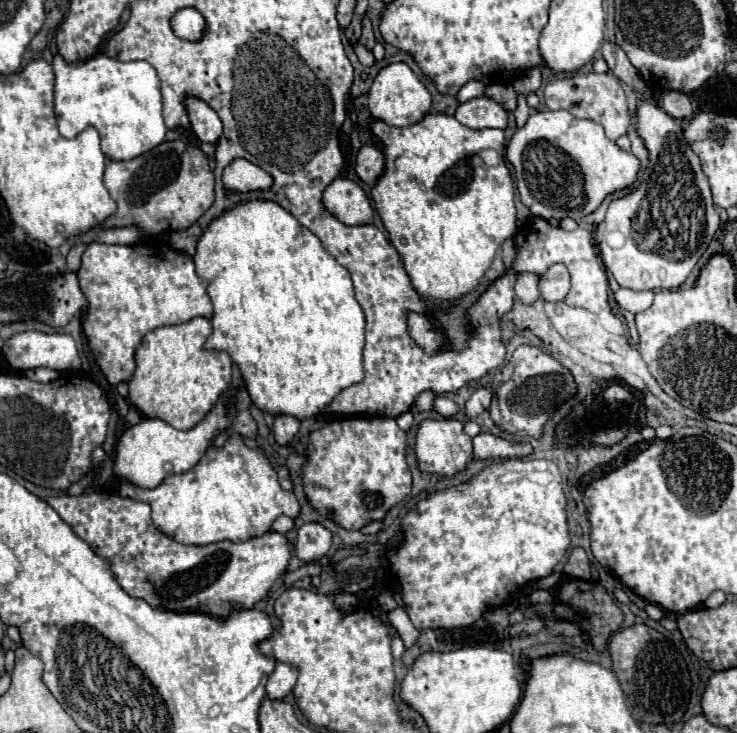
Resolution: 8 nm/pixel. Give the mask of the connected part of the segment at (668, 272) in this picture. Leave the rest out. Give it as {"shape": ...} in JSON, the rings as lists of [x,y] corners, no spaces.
{"shape":[[[640,101],[636,129],[650,151],[650,165],[642,175],[642,183],[630,195],[610,203],[602,229],[600,257],[620,287],[632,291],[676,289],[704,255],[720,219],[700,161],[674,117],[658,107],[656,101]]]}

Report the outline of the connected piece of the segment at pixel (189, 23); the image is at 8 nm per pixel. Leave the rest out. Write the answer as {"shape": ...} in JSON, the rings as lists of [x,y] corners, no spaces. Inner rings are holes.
{"shape":[[[184,7],[176,11],[170,19],[170,25],[174,35],[186,41],[200,41],[208,29],[204,15],[194,7]]]}

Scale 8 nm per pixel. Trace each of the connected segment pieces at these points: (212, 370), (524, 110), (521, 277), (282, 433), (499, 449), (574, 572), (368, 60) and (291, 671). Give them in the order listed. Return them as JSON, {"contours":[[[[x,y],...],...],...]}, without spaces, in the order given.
{"contours":[[[[196,317],[180,325],[170,325],[170,327],[160,327],[150,331],[142,339],[136,351],[136,373],[128,383],[128,399],[131,405],[136,407],[144,417],[158,417],[176,429],[196,427],[218,403],[218,399],[222,399],[228,393],[230,379],[232,379],[230,357],[224,351],[202,349],[210,333],[212,333],[212,325],[204,317]]],[[[518,95],[518,107],[514,111],[514,117],[516,117],[516,125],[518,127],[522,127],[528,121],[528,117],[530,117],[530,107],[528,107],[524,95]]],[[[516,273],[516,295],[524,301],[524,303],[532,303],[536,299],[540,299],[540,291],[538,291],[538,277],[534,273]]],[[[278,415],[274,421],[272,433],[274,433],[274,439],[278,445],[288,445],[294,439],[294,435],[298,433],[298,429],[300,429],[298,419],[294,419],[290,415]]],[[[480,433],[474,437],[474,457],[476,459],[514,459],[532,455],[532,445],[528,441],[508,441],[492,433]]],[[[574,547],[570,557],[568,557],[568,563],[564,567],[564,573],[568,577],[576,577],[576,579],[584,579],[584,581],[590,581],[590,565],[588,565],[588,555],[582,547]]],[[[356,43],[354,45],[354,51],[356,51],[356,55],[358,55],[358,59],[360,59],[360,63],[362,65],[366,65],[366,67],[372,67],[374,65],[374,55],[372,55],[372,51],[368,51],[366,47],[362,47],[360,43]]],[[[276,663],[276,669],[268,677],[268,683],[266,683],[266,697],[268,699],[284,699],[294,689],[296,677],[298,677],[298,669],[294,665]]]]}

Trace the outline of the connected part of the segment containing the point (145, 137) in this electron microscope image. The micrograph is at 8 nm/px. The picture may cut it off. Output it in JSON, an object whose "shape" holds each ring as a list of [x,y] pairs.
{"shape":[[[60,55],[54,57],[54,109],[60,133],[66,139],[76,137],[88,125],[100,133],[102,151],[108,159],[134,159],[166,137],[162,119],[162,95],[156,69],[146,61],[116,61],[106,55],[96,55],[82,63],[66,63]]]}

